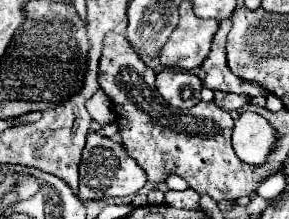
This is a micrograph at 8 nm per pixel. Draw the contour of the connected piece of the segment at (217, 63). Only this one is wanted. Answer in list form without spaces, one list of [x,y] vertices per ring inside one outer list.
[[[230,19],[220,23],[220,29],[212,43],[212,51],[202,63],[198,77],[202,79],[204,87],[212,91],[218,89],[218,91],[228,91],[228,93],[242,93],[248,97],[266,97],[268,91],[260,83],[252,83],[252,81],[244,81],[236,77],[226,65],[226,35],[228,33],[230,33]]]

